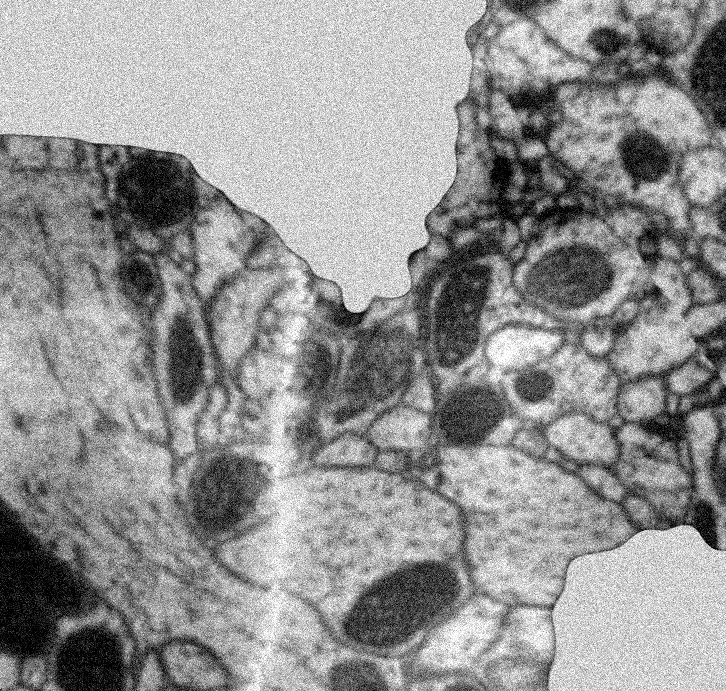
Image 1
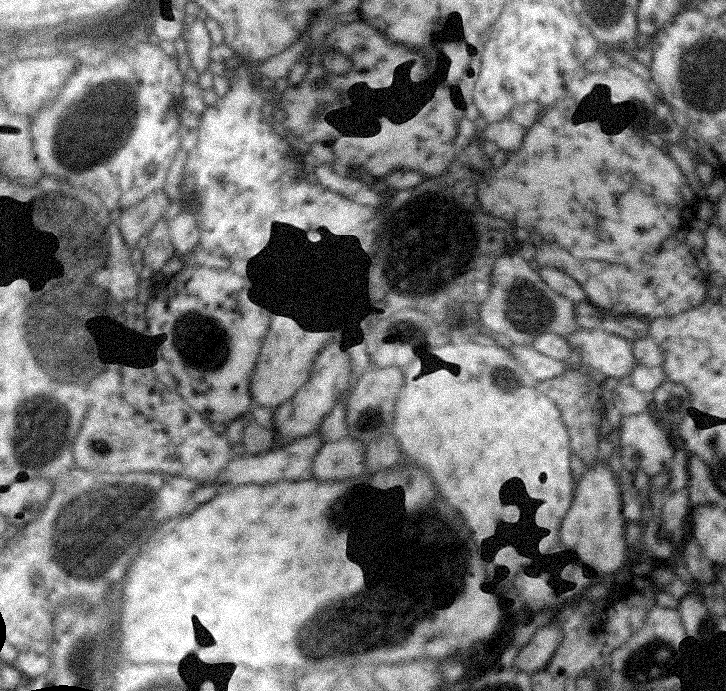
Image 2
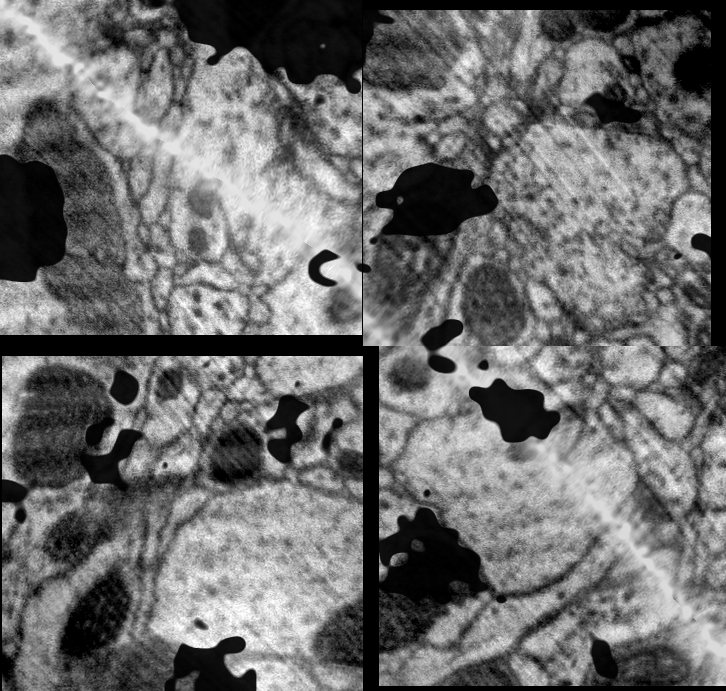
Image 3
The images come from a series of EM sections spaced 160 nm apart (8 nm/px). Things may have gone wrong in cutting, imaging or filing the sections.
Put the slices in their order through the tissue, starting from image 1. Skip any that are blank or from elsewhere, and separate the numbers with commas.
1, 3, 2

